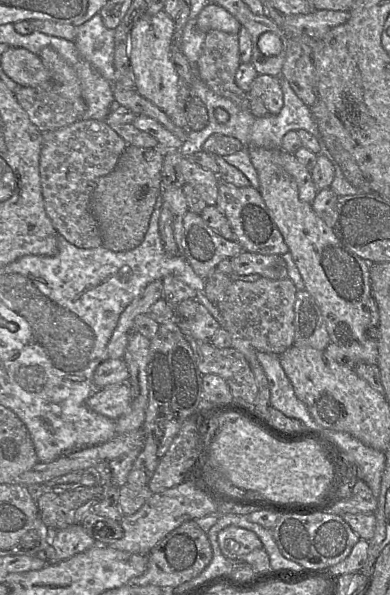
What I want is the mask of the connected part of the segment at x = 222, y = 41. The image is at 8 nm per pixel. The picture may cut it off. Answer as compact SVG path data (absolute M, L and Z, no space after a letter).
M211 30L206 34L196 63L196 76L216 94L249 110L247 92L235 83L240 64L238 34Z

